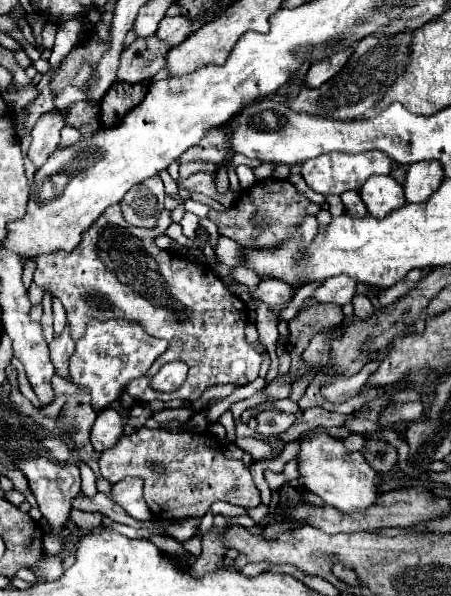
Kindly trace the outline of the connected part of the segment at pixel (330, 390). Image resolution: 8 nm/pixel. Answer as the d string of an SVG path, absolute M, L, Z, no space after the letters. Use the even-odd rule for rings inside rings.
M378 361L376 363L366 363L354 377L348 377L348 379L336 379L336 381L330 381L326 383L320 391L322 391L322 397L326 397L326 401L330 403L344 403L348 401L350 397L356 397L362 387L366 385L368 377L374 373L374 369L378 369Z

